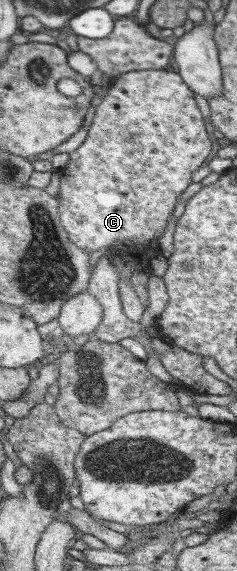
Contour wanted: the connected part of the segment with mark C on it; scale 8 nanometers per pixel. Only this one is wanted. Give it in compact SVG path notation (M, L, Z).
M131 69L122 73L109 87L107 95L96 108L96 115L92 120L86 141L69 154L69 161L61 174L61 190L57 198L60 200L62 223L70 234L71 240L75 240L75 244L78 244L79 248L87 249L89 252L99 252L109 246L137 246L137 244L149 244L150 240L157 240L161 234L165 234L165 230L169 226L169 218L171 218L177 202L182 200L181 194L192 183L193 172L199 170L213 152L212 141L205 128L205 122L203 122L203 114L195 102L195 93L177 72L167 72L164 69L140 71Z

